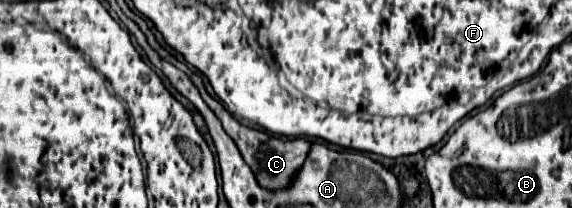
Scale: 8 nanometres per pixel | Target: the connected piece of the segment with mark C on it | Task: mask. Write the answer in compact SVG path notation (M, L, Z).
M169 56L167 60L173 62L179 70L183 70L183 72L191 78L191 82L199 88L199 92L201 92L203 100L207 102L207 106L209 106L209 108L217 114L217 118L223 122L225 132L235 140L235 144L237 144L243 160L245 160L245 162L249 164L249 168L253 170L259 186L265 188L265 190L269 190L269 192L289 188L289 186L293 184L293 180L297 178L297 172L301 170L301 166L303 166L303 162L305 162L305 158L307 158L307 154L309 154L309 150L311 150L311 142L305 140L305 138L293 138L293 140L285 140L285 142L283 142L281 138L273 138L273 136L269 136L267 132L261 132L261 130L255 130L255 128L249 128L249 126L239 124L239 122L223 108L221 102L217 102L215 98L211 98L211 96L207 94L207 90L205 90L205 86L203 86L203 78L201 78L201 74L199 74L193 66L185 64L185 62L183 62L181 58L177 58L177 56Z

